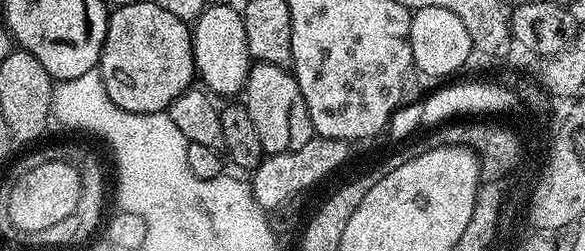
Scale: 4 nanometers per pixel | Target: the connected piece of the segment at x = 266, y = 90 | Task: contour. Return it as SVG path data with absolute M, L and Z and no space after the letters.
M265 62L253 63L246 79L245 94L244 105L250 112L250 120L254 123L259 142L267 155L296 151L313 138L312 121L301 89L295 75L285 67Z

